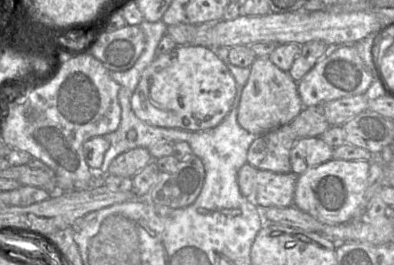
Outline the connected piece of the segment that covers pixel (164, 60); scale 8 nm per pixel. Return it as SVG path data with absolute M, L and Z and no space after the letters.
M188 44L156 56L145 68L131 97L131 107L139 119L150 125L202 131L222 122L235 95L236 81L213 48Z

